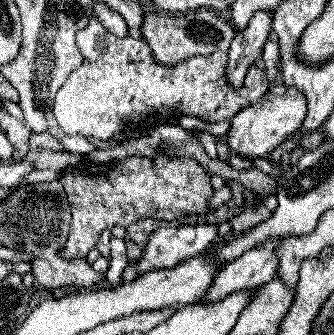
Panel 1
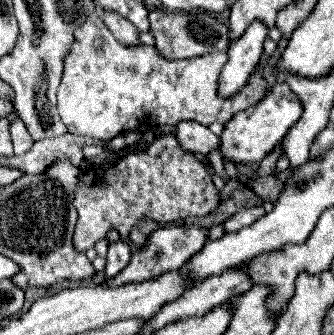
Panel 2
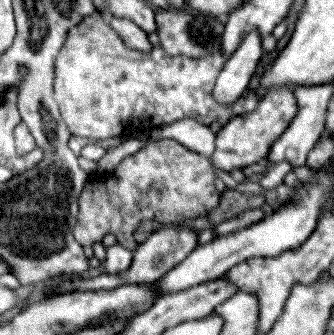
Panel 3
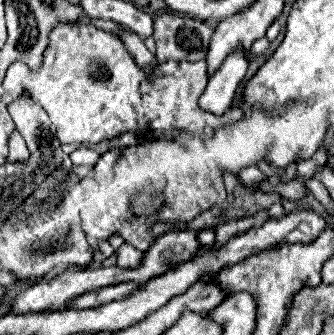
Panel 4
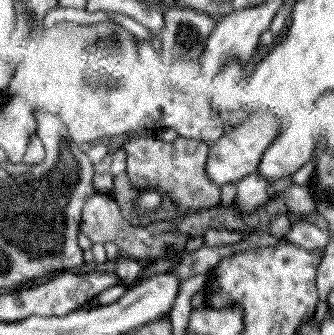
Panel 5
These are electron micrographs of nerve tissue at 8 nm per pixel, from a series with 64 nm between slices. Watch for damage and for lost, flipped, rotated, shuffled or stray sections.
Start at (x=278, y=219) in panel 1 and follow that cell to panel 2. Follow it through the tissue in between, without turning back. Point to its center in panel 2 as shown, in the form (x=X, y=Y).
(x=329, y=181)

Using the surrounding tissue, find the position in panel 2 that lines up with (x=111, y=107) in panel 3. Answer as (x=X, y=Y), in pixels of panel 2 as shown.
(x=111, y=107)

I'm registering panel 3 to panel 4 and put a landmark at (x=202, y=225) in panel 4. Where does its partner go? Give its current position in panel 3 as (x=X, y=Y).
(x=193, y=229)

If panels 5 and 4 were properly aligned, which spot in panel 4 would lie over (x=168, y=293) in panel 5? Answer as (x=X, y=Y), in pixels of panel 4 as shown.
(x=171, y=288)

